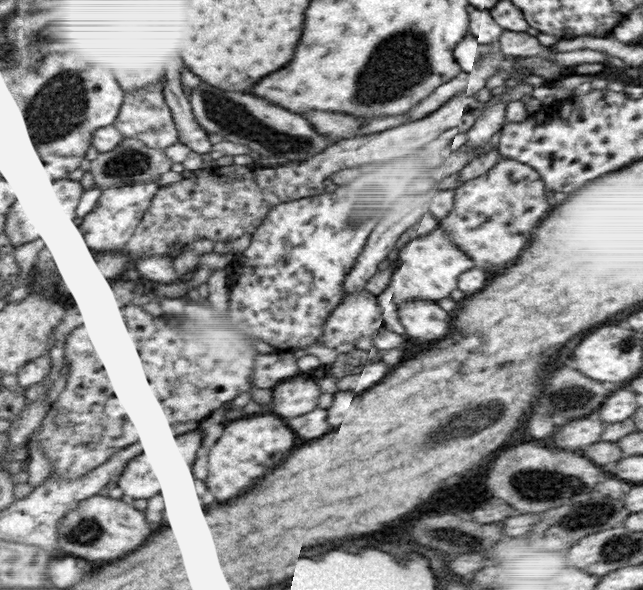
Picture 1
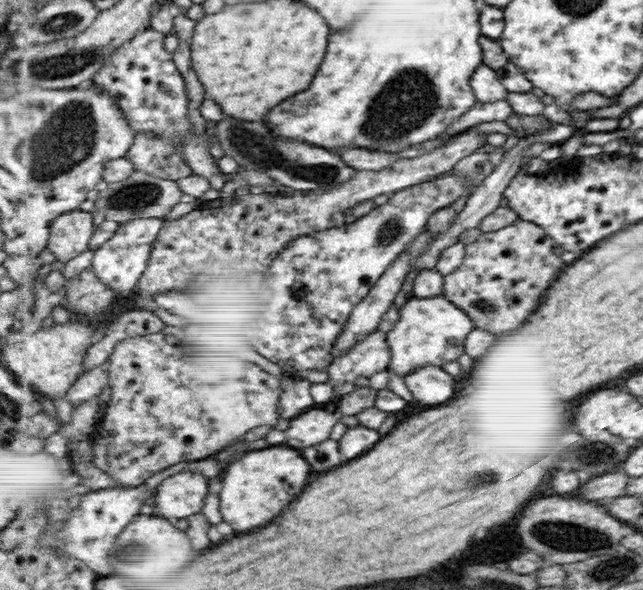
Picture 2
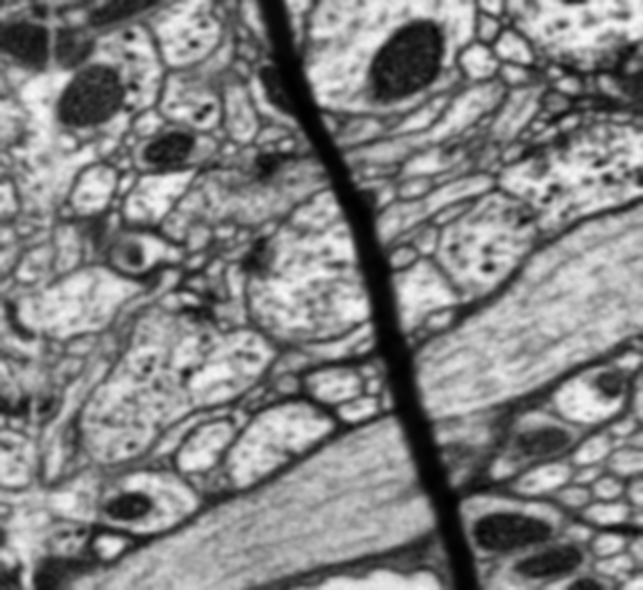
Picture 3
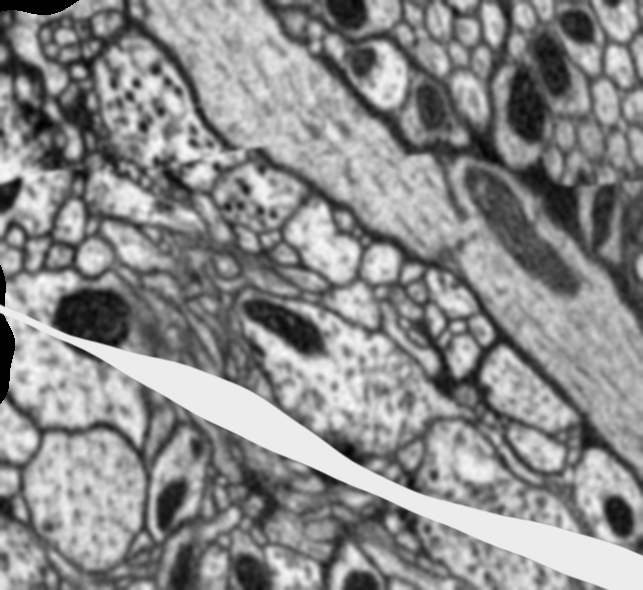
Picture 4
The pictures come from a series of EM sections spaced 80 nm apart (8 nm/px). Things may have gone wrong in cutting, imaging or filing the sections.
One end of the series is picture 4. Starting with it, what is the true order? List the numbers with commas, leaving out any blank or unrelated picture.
4, 3, 1, 2

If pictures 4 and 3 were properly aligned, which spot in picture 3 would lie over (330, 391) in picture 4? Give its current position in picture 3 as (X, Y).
(317, 246)

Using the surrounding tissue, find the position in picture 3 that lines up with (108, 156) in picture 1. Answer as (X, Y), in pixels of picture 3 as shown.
(147, 143)

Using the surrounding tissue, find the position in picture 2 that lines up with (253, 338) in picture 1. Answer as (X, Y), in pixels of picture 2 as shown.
(267, 367)

